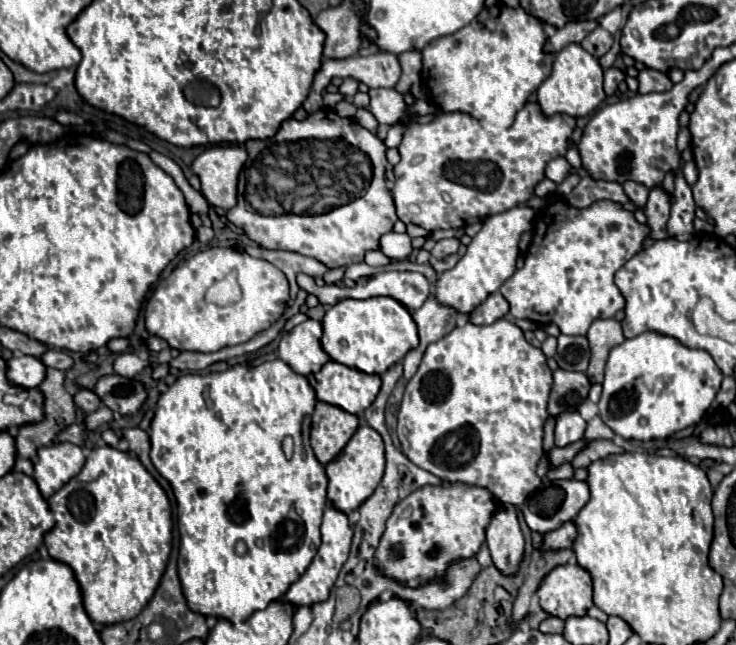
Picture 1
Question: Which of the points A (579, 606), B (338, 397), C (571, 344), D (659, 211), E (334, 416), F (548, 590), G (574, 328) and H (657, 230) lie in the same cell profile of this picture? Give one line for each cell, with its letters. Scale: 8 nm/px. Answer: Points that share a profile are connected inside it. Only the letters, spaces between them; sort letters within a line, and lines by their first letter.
A F
B
C
D H
E
G

